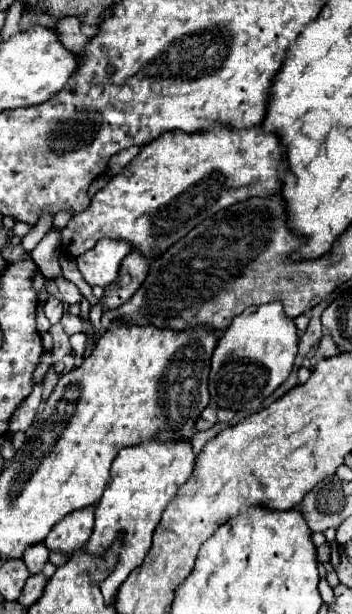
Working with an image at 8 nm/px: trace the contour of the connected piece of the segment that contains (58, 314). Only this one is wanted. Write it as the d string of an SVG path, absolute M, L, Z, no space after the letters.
M49 297L47 303L45 303L45 307L43 307L43 311L45 311L45 317L51 323L59 323L61 317L63 317L63 303L55 301L55 297Z

